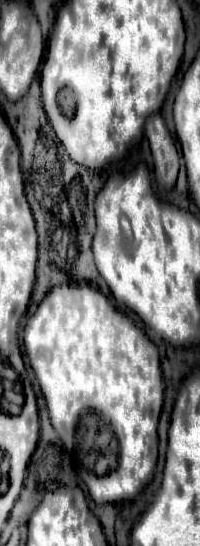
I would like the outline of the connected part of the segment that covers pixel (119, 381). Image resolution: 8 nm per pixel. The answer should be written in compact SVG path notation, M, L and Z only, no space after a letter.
M77 281L77 283L67 283L67 285L55 285L45 299L39 303L37 311L29 317L27 325L25 325L25 355L26 369L28 377L32 382L33 390L37 397L37 404L40 414L40 439L43 435L49 435L51 441L61 443L63 449L72 452L75 448L75 428L79 419L89 411L95 411L97 415L101 415L103 419L107 419L108 423L113 423L113 431L117 431L117 439L121 443L121 459L117 461L117 467L113 471L109 471L109 475L87 475L83 481L87 483L87 489L93 497L95 503L115 503L115 501L125 501L125 499L133 499L153 477L155 471L155 463L157 463L157 423L159 423L159 415L161 415L161 407L163 407L163 377L161 377L161 365L159 365L159 353L157 347L153 345L153 341L147 339L147 335L133 323L131 317L127 317L125 313L119 313L117 307L107 299L107 295L103 295L97 287L91 287L87 281Z

